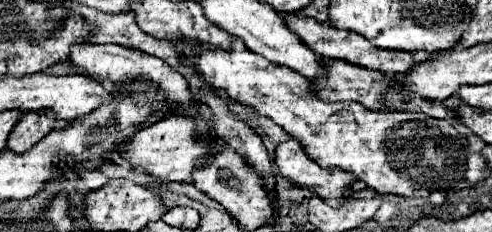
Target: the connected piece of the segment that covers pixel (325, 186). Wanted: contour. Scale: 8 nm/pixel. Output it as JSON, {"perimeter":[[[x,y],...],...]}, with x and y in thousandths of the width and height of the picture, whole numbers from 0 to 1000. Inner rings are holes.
{"perimeter":[[[600,599],[563,625],[559,711],[567,720],[579,772],[587,763],[587,780],[632,815],[681,892],[705,841],[701,823],[709,815],[709,797],[722,780],[722,763],[697,728],[648,720],[632,677],[624,677],[616,634]]]}

